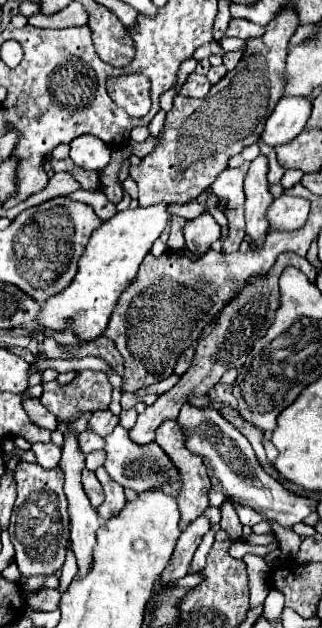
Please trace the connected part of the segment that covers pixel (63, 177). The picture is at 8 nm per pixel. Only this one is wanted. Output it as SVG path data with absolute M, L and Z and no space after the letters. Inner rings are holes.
M55 173L51 179L49 179L49 185L47 189L43 189L43 193L35 193L31 195L27 201L23 201L19 207L19 211L25 211L27 207L35 207L43 201L49 201L49 199L55 199L55 197L65 197L65 195L71 195L73 191L77 191L81 185L71 177L71 173Z

